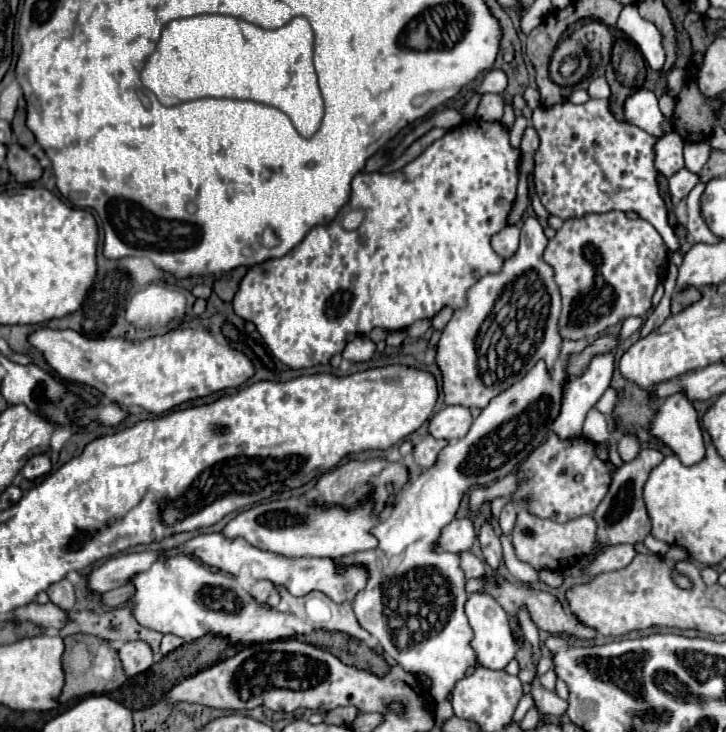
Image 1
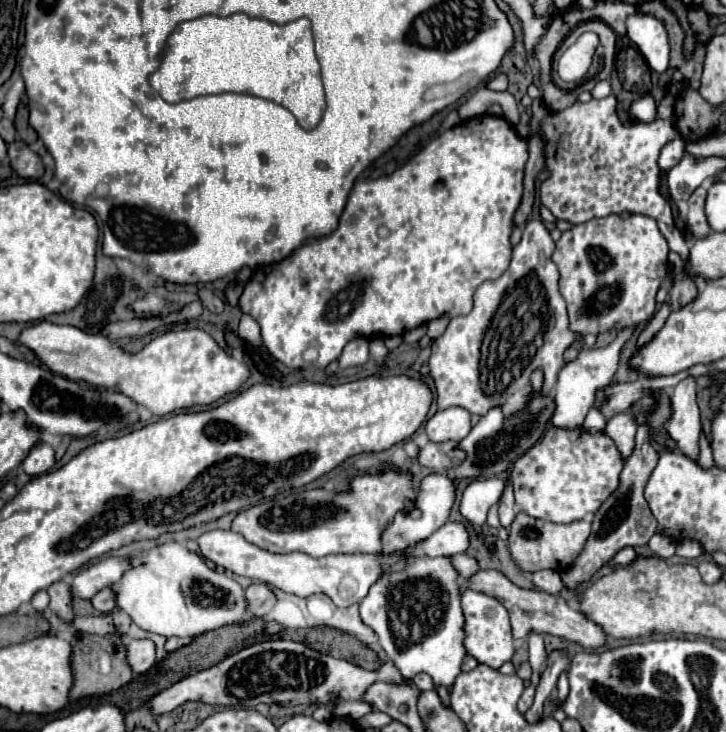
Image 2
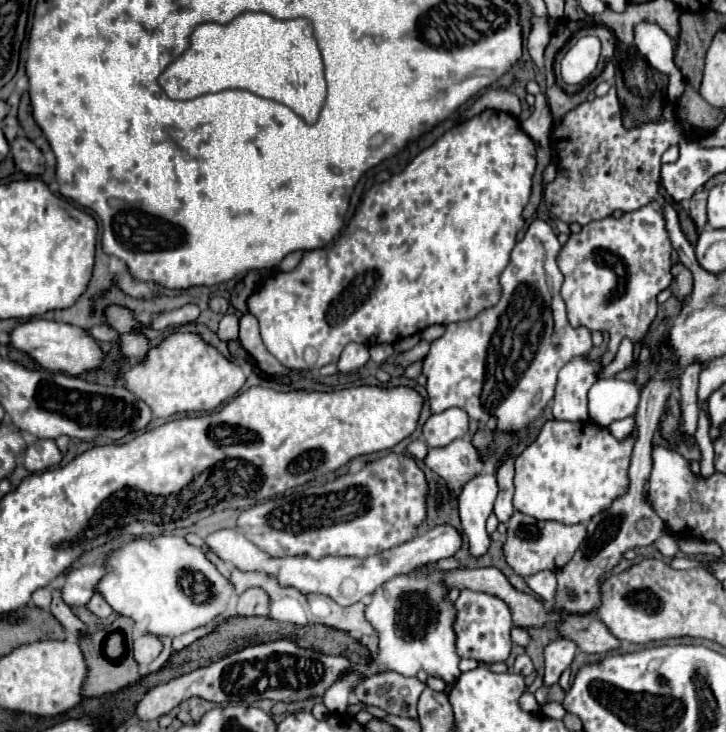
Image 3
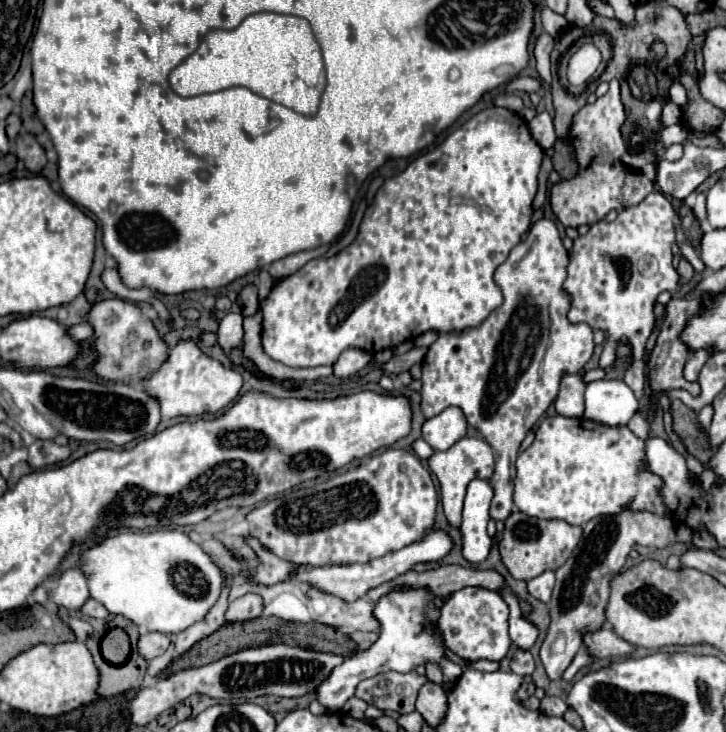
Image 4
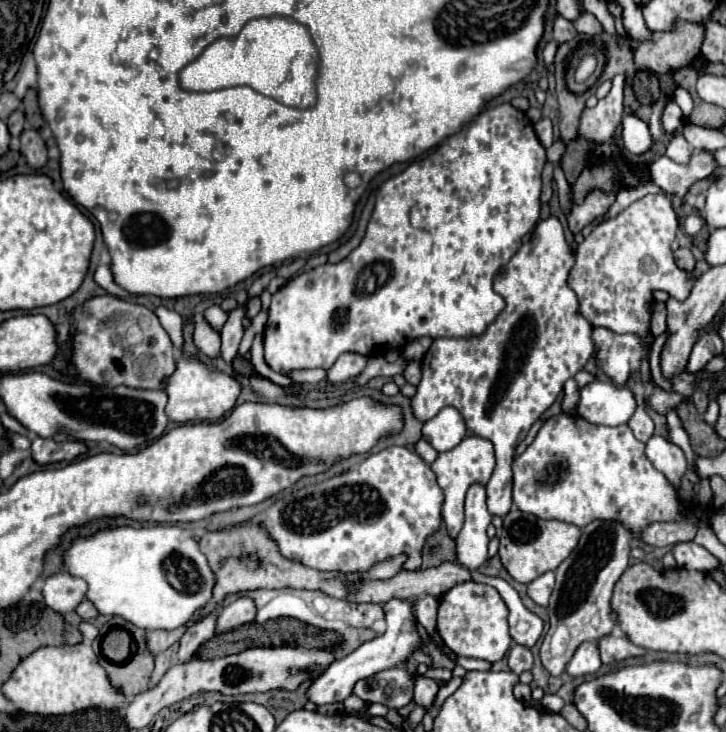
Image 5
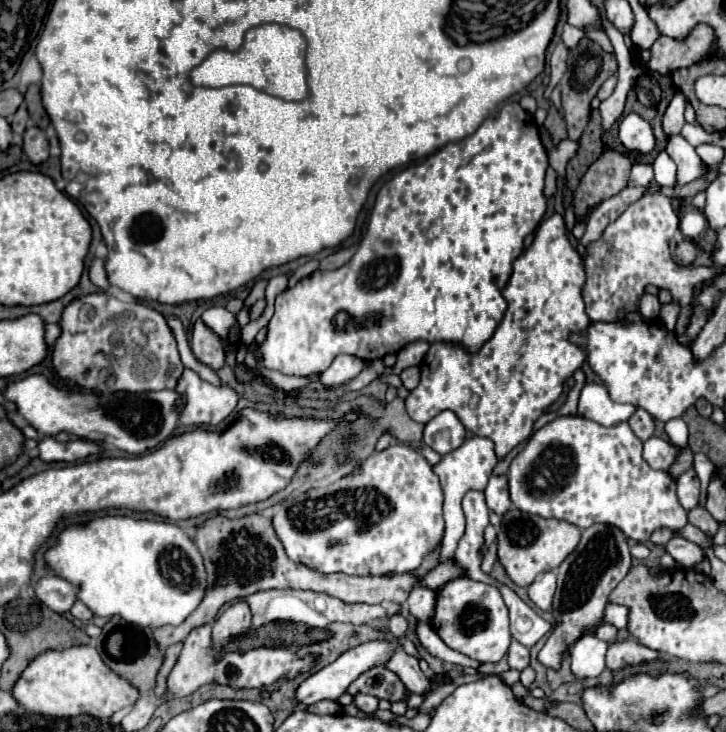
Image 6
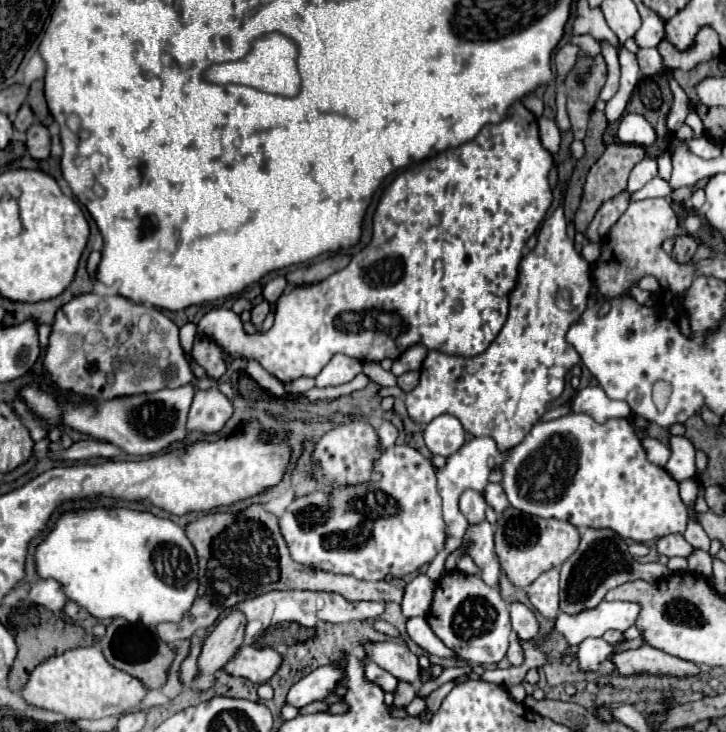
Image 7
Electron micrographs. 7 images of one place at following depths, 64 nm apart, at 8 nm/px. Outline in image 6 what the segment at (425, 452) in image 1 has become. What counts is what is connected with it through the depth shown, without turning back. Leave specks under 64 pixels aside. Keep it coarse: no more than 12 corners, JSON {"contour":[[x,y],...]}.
{"contour":[[474,436],[434,466],[444,490],[440,562],[464,534],[462,496],[484,490],[494,442]]}

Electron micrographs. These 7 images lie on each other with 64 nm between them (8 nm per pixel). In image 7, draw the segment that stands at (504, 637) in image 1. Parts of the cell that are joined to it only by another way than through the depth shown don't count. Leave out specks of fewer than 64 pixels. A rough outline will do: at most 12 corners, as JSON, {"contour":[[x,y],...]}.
{"contour":[[452,572],[436,582],[434,634],[470,664],[506,656],[498,588]]}

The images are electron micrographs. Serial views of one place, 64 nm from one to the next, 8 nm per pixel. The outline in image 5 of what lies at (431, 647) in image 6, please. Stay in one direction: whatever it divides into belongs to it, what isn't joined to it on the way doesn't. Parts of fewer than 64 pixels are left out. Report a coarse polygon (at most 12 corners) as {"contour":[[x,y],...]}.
{"contour":[[458,658],[466,670],[490,670],[490,662],[474,658]]}

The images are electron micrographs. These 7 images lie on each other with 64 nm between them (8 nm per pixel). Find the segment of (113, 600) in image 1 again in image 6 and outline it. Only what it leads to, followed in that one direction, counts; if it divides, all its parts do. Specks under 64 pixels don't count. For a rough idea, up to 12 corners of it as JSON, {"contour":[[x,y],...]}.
{"contour":[[74,602],[70,614],[78,620],[90,620],[94,614],[84,602]]}

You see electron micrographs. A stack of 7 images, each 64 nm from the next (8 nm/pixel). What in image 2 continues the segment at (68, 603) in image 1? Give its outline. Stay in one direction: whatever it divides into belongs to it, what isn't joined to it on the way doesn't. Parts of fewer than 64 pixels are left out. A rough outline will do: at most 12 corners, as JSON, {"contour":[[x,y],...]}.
{"contour":[[60,580],[48,588],[48,610],[64,622],[70,622],[72,590]]}

